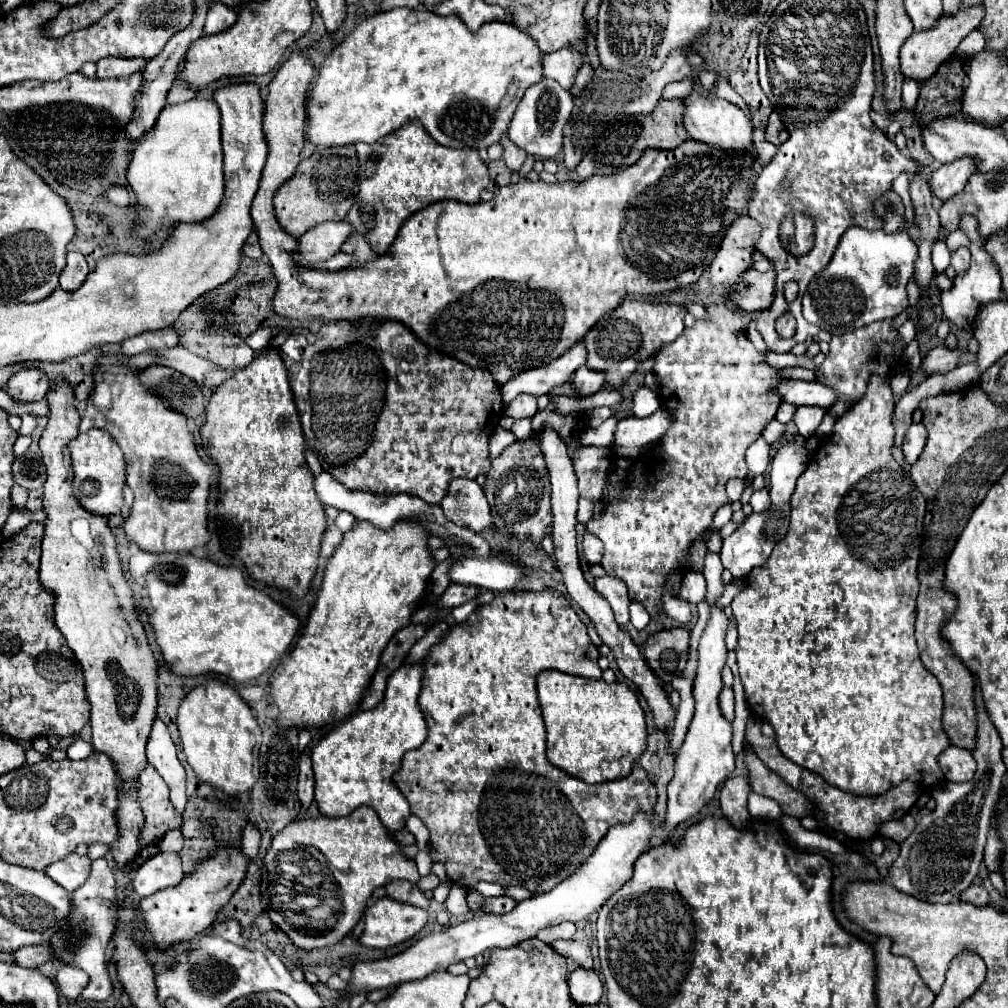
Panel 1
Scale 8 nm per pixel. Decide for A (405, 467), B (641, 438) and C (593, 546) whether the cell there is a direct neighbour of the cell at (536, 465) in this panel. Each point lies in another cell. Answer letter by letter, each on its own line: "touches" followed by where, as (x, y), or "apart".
A: touches (490, 466)
B: apart
C: apart

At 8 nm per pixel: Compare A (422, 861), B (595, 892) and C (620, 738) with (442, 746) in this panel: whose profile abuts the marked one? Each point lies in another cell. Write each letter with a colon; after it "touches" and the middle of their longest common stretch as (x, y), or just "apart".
A: touches (430, 855)
B: touches (593, 850)
C: touches (545, 729)

